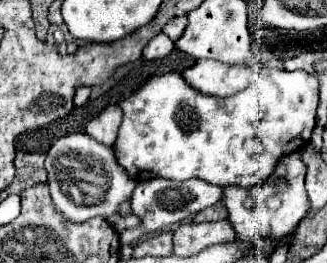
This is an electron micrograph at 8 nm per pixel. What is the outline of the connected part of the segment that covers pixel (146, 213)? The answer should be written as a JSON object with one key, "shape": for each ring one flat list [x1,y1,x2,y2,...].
{"shape":[[155,177,155,179,139,181,137,187,135,187,135,191,133,191,133,197,131,197,131,209,133,209,133,215,137,215,137,217,143,219,143,225,137,227,137,229,121,231,121,243,125,243,125,245,135,245,137,239,139,239,143,233,167,229,169,225,179,223,179,221,183,221,185,217,195,215,195,213,199,213,201,209,215,205,215,203,221,199,221,193,223,193,223,189,221,189,219,185,211,185,211,183,195,181,195,179,169,181,169,179]]}

